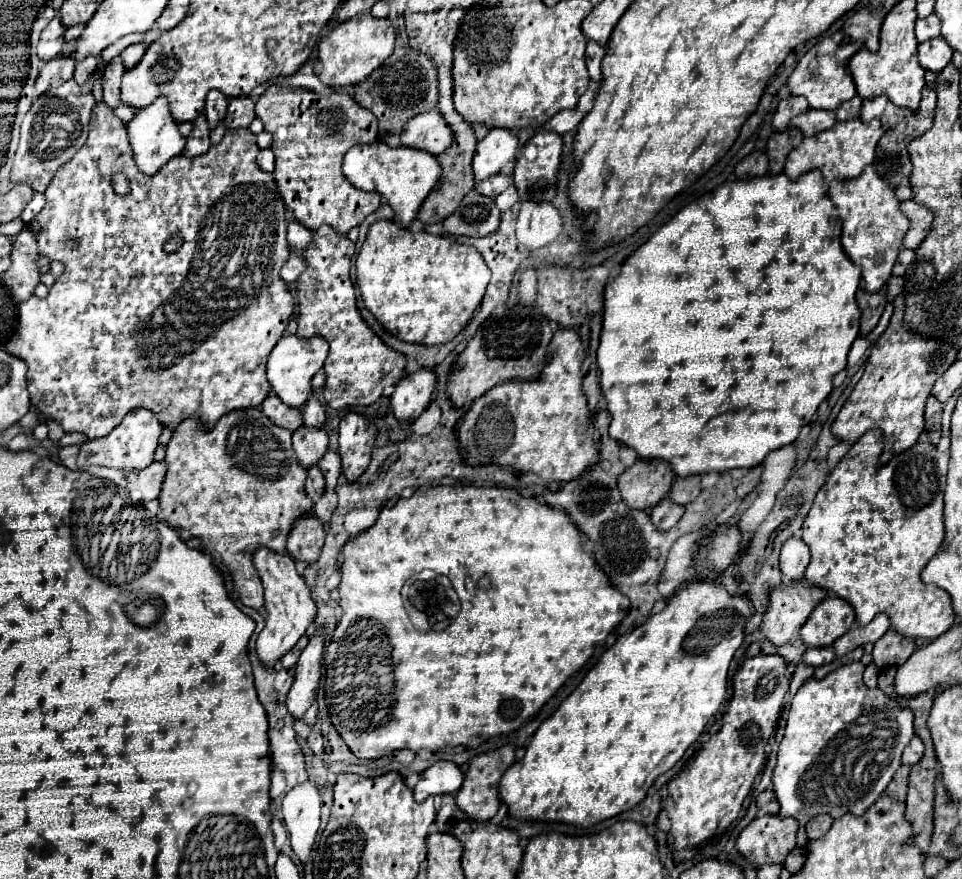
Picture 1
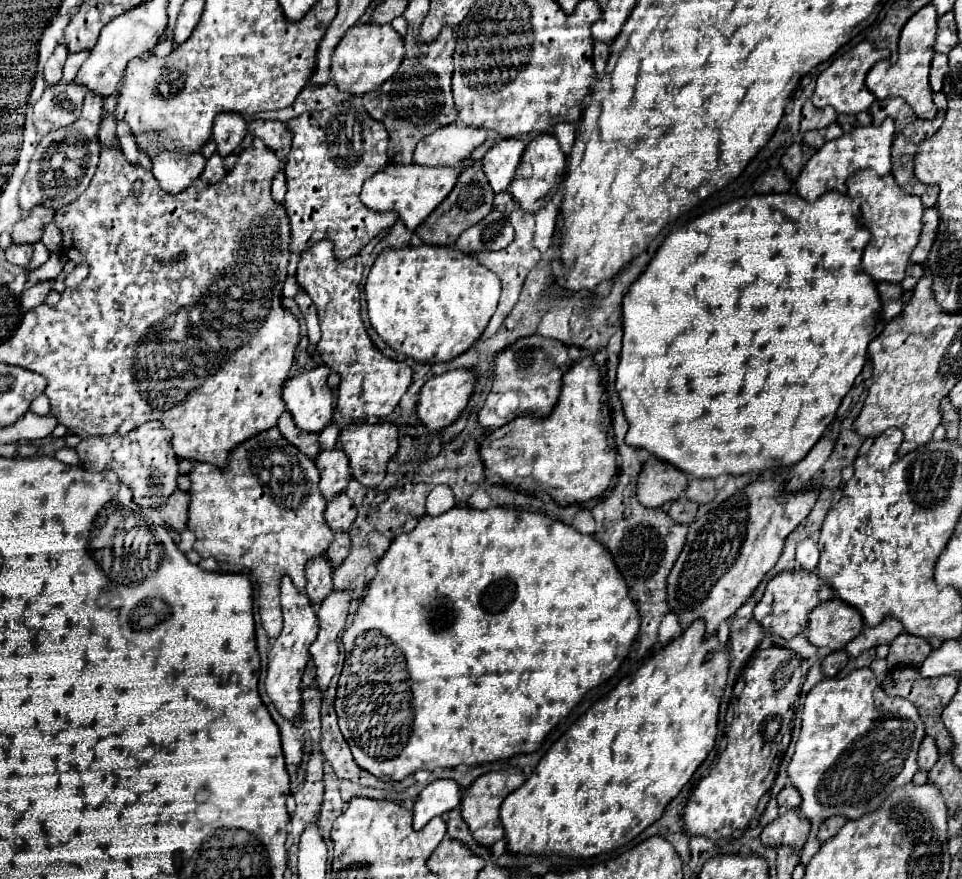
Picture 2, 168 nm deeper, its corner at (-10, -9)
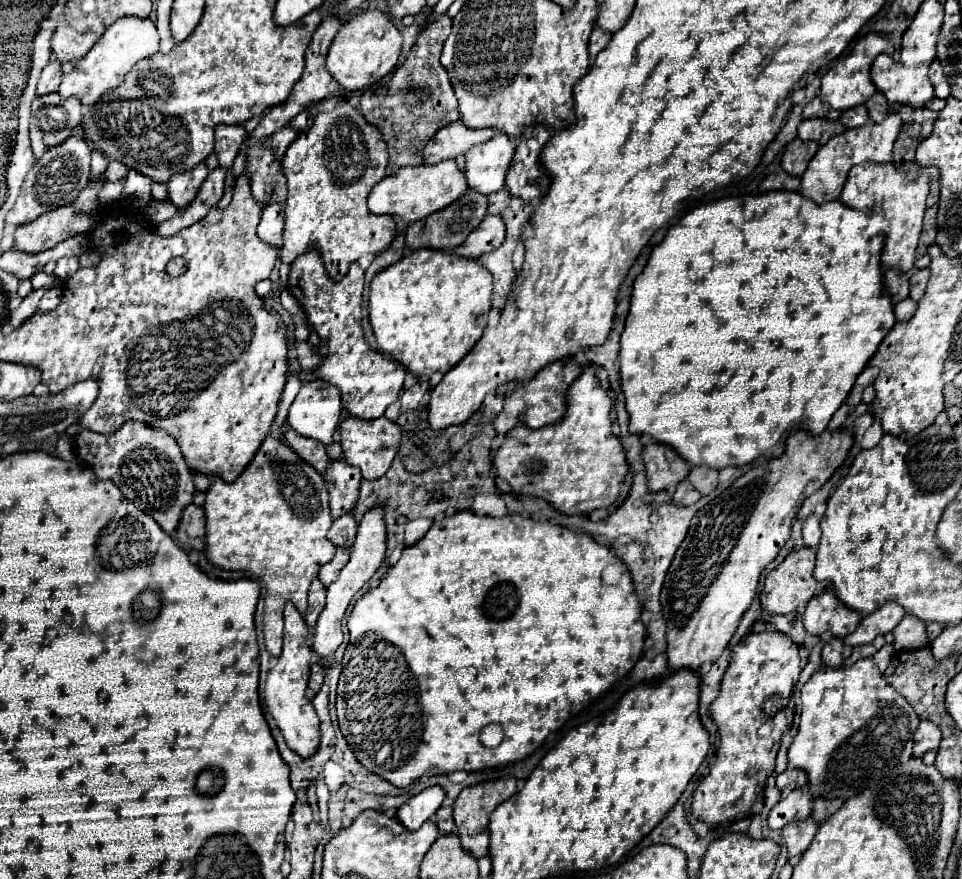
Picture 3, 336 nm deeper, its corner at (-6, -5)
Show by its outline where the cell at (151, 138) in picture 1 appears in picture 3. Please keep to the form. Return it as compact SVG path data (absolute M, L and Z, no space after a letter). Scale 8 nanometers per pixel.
M201 163L201 165L193 167L193 169L185 171L185 173L173 175L173 177L167 181L167 191L169 191L171 203L177 205L177 207L189 205L189 203L195 199L201 183L205 181L207 171L209 171L209 169Z

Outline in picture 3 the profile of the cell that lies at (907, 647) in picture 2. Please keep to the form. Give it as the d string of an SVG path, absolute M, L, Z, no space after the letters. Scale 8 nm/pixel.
M905 615L905 617L901 619L901 623L893 629L893 637L895 637L893 647L895 647L897 651L923 649L923 647L927 647L927 643L929 643L927 631L925 631L925 623L921 623L921 621L915 619L913 615Z

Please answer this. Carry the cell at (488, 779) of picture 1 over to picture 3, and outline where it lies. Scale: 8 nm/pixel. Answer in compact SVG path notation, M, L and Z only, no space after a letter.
M503 777L503 779L495 779L495 781L483 781L483 783L477 783L477 785L469 785L455 799L453 815L455 815L455 825L457 825L457 831L459 831L459 837L461 837L461 845L467 851L471 851L475 857L487 855L487 847L489 847L487 823L489 823L491 811L515 793L517 793L515 777Z

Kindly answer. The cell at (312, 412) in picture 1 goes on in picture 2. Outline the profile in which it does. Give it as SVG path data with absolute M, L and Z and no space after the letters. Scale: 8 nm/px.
M331 423L325 431L321 431L319 433L319 441L321 441L321 447L325 449L325 451L329 451L329 449L335 449L337 445L337 437L339 437L339 431L337 431L337 427Z

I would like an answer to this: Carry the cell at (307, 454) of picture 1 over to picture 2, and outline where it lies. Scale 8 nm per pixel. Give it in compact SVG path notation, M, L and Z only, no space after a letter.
M321 451L315 459L317 469L321 473L321 493L327 501L331 501L335 495L343 493L347 489L347 483L351 479L351 469L347 463L347 455L343 451Z

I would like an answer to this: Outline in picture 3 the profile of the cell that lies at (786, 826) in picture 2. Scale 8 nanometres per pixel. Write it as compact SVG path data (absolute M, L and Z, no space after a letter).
M795 789L785 793L785 797L771 809L767 825L769 829L783 829L789 823L803 821L811 815L811 795L809 789Z

